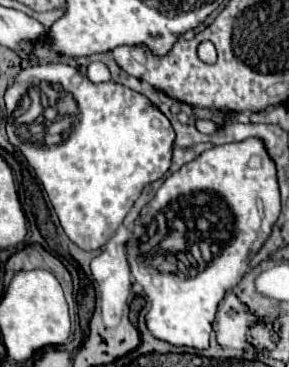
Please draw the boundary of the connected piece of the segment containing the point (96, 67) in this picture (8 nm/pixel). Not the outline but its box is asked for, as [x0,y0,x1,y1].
[86,61,110,83]

